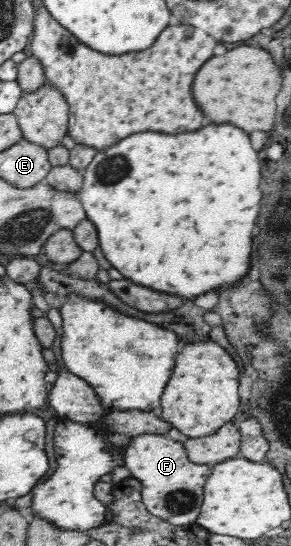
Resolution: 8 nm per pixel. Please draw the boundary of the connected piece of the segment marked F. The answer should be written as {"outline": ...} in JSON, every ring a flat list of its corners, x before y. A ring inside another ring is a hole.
{"outline":[[165,435,134,437,124,449,124,464,131,477,140,481,140,494,149,514,175,526,191,526,198,519,204,499,204,485,212,467,190,462,185,446]]}

